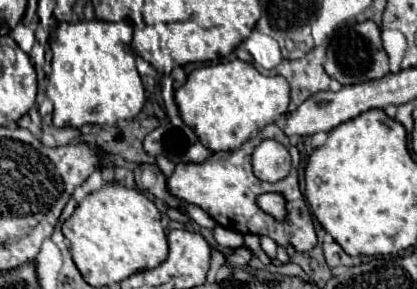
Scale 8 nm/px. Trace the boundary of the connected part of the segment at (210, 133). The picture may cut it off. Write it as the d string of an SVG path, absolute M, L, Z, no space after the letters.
M243 60L211 64L193 70L185 84L177 88L175 102L183 122L209 146L213 152L235 150L249 136L277 122L289 106L289 84L281 76L265 76Z

